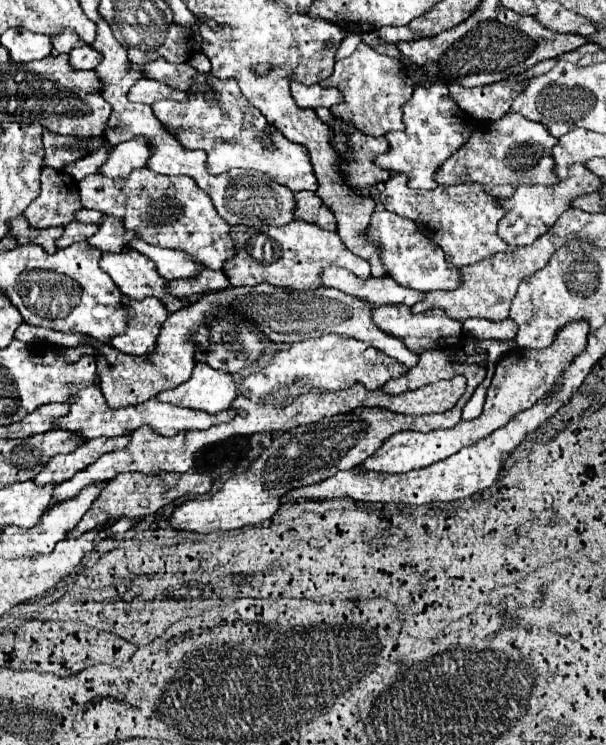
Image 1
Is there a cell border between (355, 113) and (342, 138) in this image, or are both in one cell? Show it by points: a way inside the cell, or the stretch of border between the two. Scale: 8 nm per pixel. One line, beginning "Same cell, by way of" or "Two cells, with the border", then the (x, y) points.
Two cells, with the border (329, 110), (333, 116), (344, 120), (346, 123), (354, 124), (354, 127), (361, 129), (369, 136), (384, 137)

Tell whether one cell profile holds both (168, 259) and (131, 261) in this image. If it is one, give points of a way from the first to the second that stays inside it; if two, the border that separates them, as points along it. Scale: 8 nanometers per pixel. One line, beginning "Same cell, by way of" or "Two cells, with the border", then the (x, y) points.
Two cells, with the border (128, 249), (136, 250), (149, 258), (149, 260), (152, 260), (157, 272), (166, 281)

